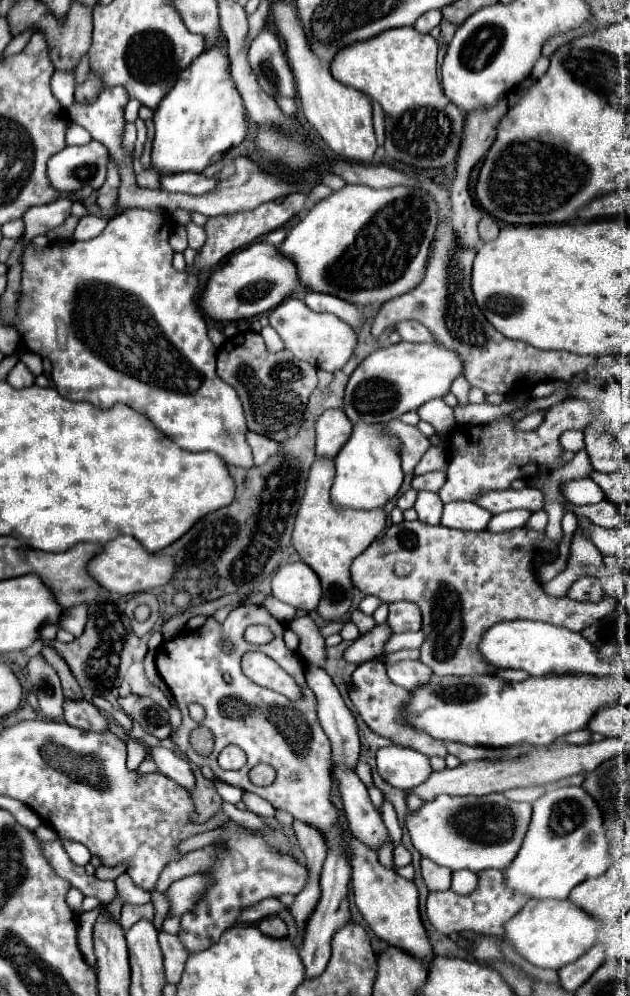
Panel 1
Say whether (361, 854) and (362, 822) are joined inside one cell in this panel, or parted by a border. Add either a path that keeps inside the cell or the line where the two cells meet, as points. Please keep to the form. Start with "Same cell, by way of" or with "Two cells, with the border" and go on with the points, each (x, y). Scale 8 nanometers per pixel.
Two cells, with the border (352, 835), (356, 836), (358, 839), (360, 839), (361, 842), (364, 842), (366, 845), (368, 845), (368, 847), (371, 847), (374, 851), (377, 851)

